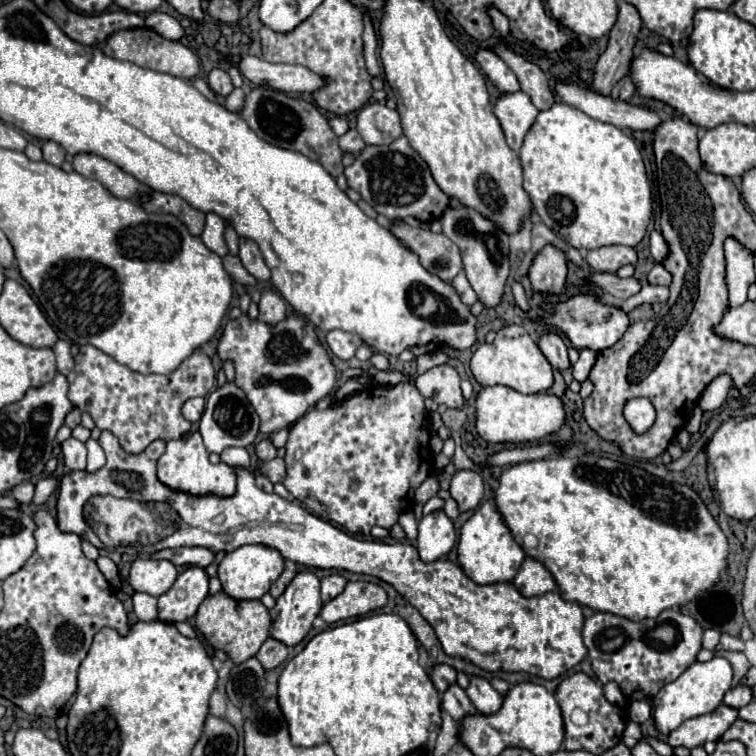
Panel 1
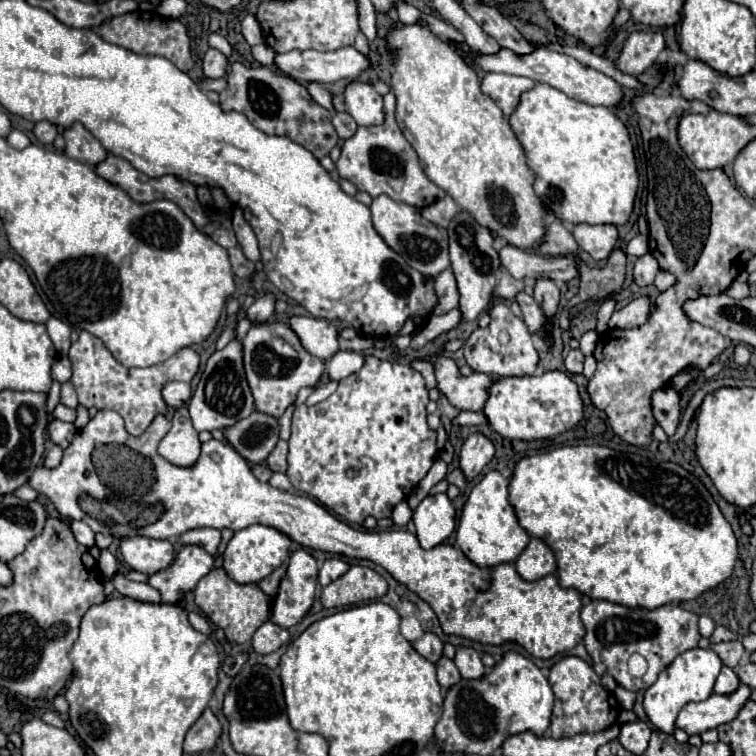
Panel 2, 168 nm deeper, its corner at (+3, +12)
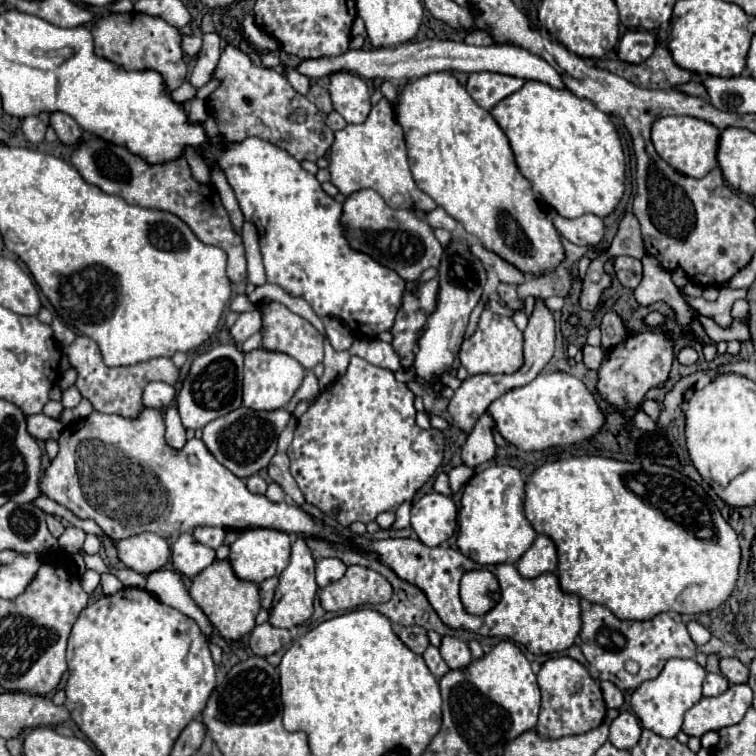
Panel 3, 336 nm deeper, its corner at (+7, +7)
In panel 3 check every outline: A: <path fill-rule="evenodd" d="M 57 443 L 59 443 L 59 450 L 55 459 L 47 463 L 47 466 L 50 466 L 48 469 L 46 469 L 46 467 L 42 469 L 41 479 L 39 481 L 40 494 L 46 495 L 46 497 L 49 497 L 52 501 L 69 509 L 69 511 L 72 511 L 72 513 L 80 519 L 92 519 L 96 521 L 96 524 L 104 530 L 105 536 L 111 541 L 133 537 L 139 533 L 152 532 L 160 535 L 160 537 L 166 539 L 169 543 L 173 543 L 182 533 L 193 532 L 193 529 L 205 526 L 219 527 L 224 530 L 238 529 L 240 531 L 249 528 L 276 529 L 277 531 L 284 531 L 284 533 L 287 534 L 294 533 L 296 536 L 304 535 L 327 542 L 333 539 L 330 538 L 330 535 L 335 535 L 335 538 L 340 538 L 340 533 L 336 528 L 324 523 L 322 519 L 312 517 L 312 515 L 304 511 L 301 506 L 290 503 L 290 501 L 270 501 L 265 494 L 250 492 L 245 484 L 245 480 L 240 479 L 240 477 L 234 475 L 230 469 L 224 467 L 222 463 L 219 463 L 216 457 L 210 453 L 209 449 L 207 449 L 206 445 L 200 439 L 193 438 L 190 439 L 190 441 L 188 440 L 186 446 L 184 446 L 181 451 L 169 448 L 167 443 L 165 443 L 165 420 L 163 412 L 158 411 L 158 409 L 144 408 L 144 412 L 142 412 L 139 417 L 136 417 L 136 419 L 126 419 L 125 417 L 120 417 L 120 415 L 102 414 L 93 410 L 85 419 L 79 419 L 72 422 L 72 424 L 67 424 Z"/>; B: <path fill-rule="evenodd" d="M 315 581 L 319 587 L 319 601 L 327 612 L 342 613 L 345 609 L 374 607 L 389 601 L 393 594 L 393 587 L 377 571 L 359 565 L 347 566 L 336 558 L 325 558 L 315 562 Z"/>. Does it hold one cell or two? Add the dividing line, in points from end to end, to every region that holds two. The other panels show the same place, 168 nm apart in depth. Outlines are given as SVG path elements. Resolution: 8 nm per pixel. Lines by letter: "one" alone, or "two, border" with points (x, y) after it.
A: one
B: two, border (347, 566), (339, 578), (319, 588)

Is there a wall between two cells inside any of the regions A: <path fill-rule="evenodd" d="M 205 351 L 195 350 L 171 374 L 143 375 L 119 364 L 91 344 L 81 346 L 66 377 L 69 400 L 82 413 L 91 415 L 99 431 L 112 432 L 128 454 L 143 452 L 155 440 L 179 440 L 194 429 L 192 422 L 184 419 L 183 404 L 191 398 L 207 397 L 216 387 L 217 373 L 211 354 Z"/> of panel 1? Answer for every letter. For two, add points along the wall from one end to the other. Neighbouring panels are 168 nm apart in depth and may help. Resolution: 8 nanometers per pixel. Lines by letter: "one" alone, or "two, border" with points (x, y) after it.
A: one

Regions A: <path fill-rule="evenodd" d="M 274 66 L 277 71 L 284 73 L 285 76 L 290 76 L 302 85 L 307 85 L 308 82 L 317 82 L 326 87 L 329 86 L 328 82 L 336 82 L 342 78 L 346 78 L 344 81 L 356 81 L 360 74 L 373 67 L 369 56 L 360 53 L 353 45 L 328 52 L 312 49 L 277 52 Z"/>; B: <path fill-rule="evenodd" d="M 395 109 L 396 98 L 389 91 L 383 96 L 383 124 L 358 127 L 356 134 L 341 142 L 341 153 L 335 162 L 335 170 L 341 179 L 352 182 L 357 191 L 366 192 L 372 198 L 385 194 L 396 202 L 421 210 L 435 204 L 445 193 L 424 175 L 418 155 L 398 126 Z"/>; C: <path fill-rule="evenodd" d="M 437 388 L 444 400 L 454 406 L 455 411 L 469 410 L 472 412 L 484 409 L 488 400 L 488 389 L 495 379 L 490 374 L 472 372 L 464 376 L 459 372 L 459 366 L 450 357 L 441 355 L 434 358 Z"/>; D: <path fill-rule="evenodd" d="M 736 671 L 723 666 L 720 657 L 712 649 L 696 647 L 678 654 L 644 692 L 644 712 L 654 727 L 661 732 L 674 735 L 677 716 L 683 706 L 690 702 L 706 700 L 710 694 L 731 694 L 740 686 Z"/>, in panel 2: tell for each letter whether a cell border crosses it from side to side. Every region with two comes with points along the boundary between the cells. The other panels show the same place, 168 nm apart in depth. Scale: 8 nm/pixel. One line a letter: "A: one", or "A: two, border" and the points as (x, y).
A: one
B: one
C: one
D: two, border (722, 664), (713, 683), (713, 692)

